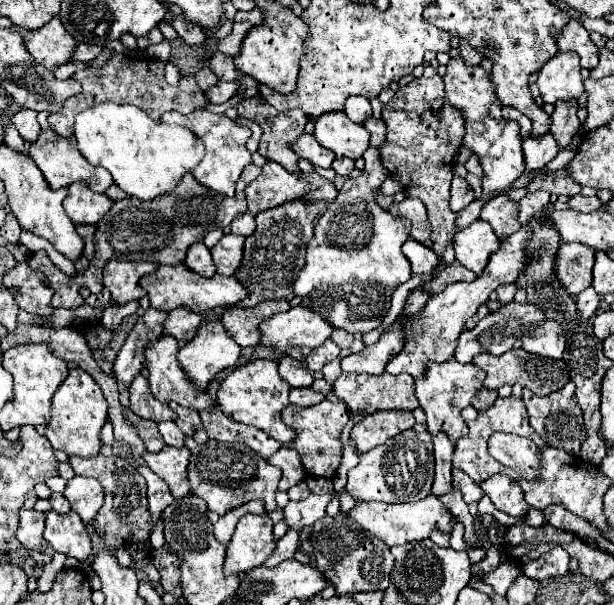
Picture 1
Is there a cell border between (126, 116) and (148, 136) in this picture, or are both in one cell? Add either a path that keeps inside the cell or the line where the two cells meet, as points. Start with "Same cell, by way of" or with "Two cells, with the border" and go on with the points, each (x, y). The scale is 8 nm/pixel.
Same cell, by way of (133, 127)

